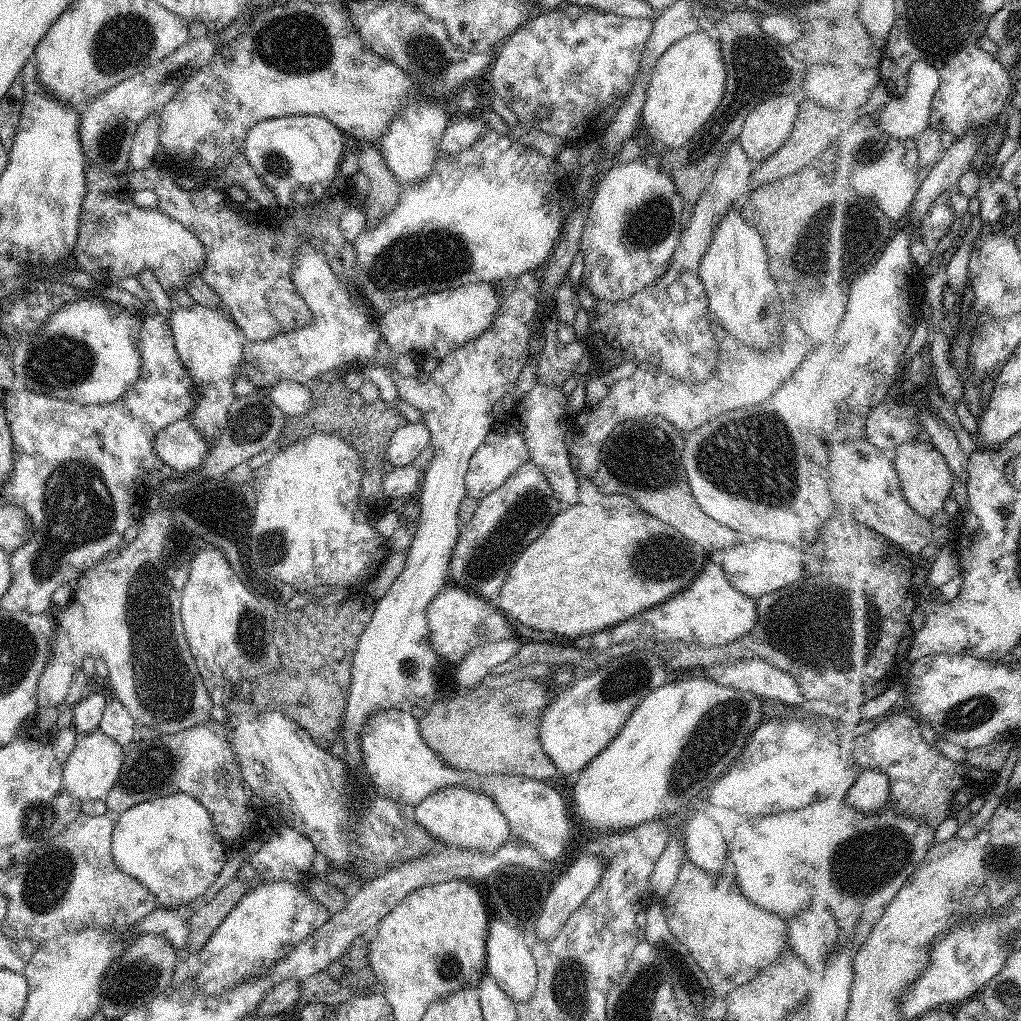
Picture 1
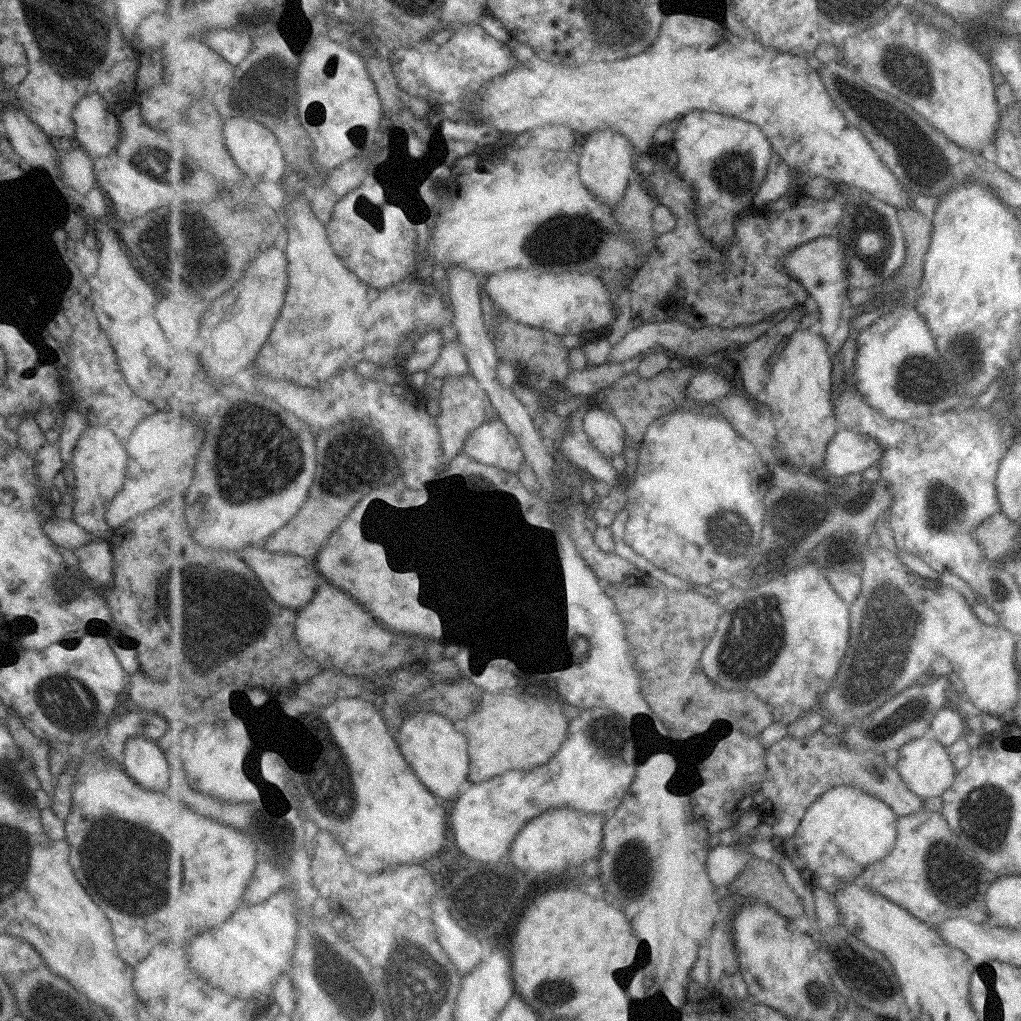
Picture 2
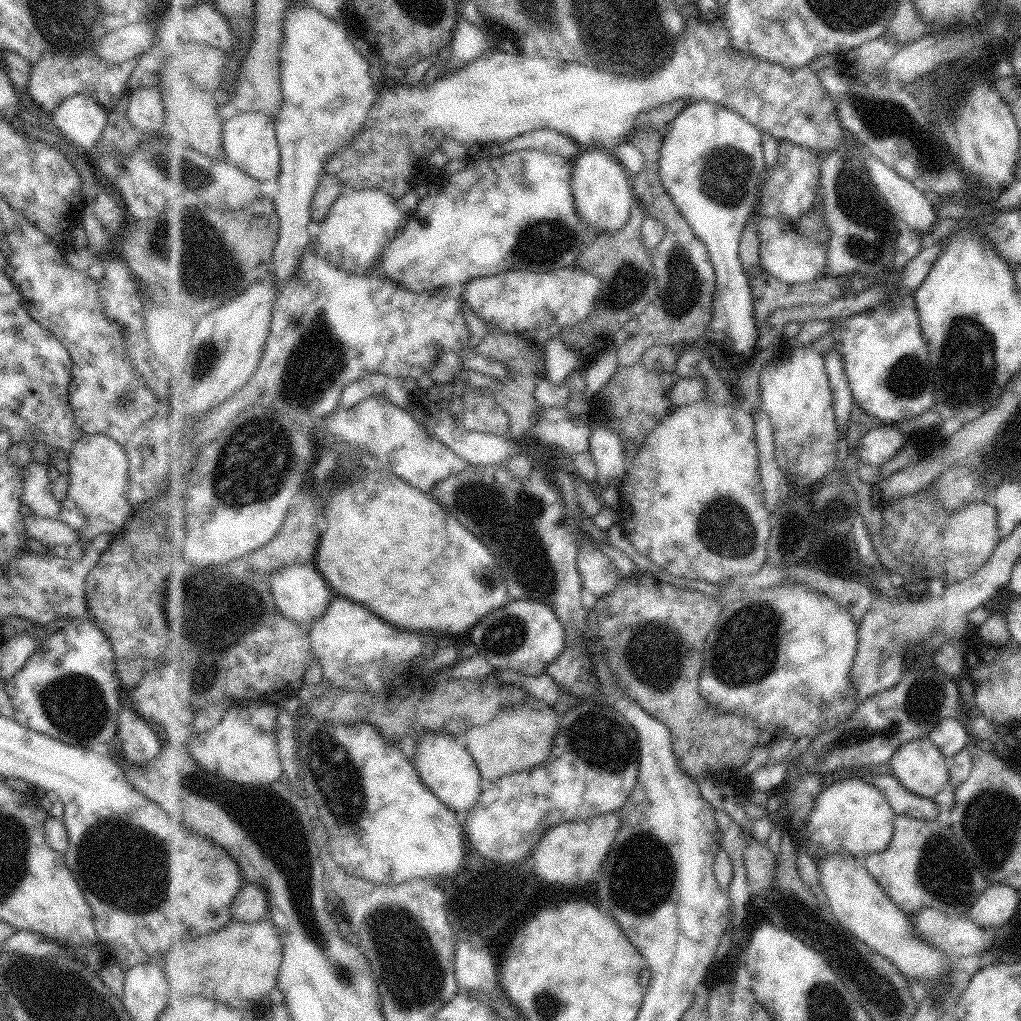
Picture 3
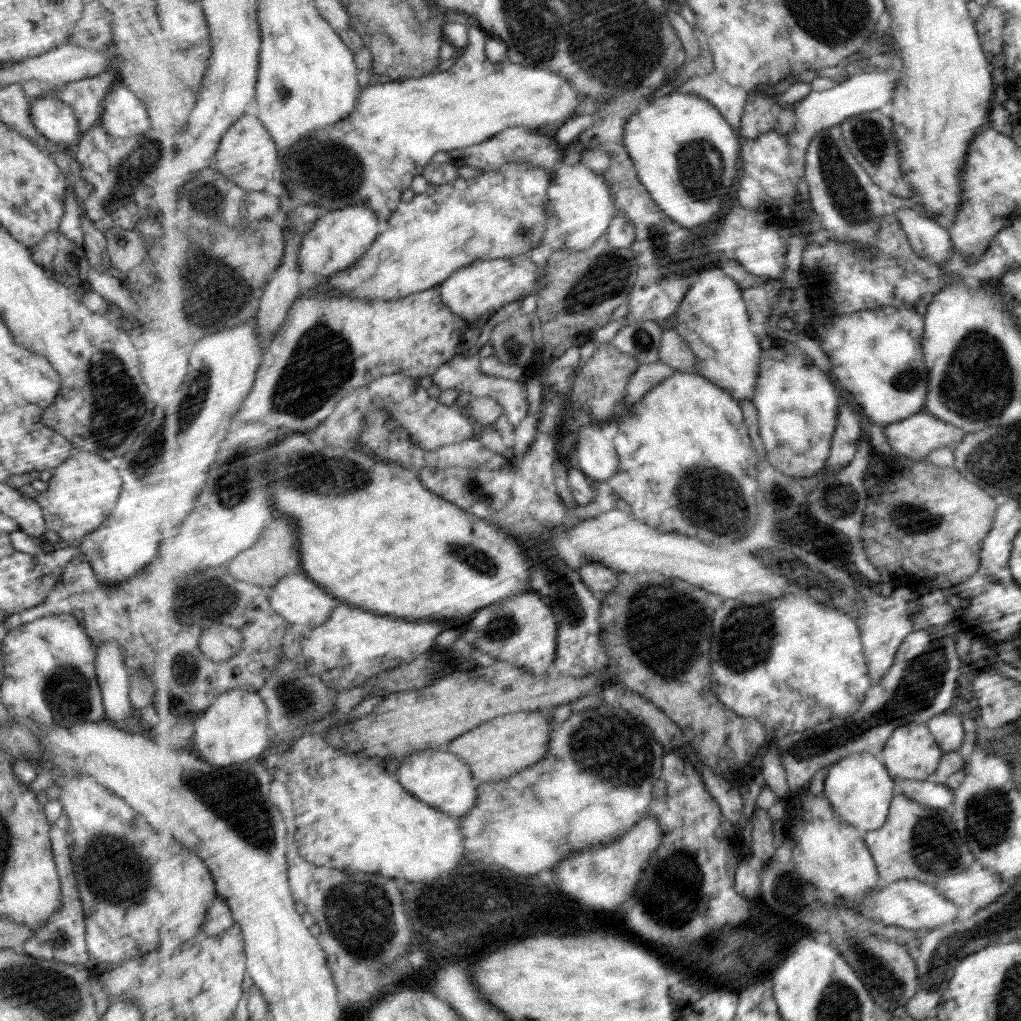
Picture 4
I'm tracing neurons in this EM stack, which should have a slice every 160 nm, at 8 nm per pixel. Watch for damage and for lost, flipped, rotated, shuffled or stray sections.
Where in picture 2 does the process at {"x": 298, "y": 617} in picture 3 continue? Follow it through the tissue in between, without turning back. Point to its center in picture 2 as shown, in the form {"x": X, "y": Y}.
{"x": 291, "y": 580}

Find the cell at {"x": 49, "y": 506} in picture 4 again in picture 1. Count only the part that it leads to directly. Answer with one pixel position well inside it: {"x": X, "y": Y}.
{"x": 926, "y": 473}

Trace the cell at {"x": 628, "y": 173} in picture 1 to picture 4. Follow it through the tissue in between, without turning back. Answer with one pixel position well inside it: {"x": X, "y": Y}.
{"x": 342, "y": 236}

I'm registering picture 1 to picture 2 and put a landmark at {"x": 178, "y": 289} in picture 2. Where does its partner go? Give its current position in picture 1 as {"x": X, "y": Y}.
{"x": 828, "y": 292}

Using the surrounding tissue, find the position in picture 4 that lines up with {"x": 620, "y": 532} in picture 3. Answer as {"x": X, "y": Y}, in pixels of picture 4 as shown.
{"x": 610, "y": 511}

